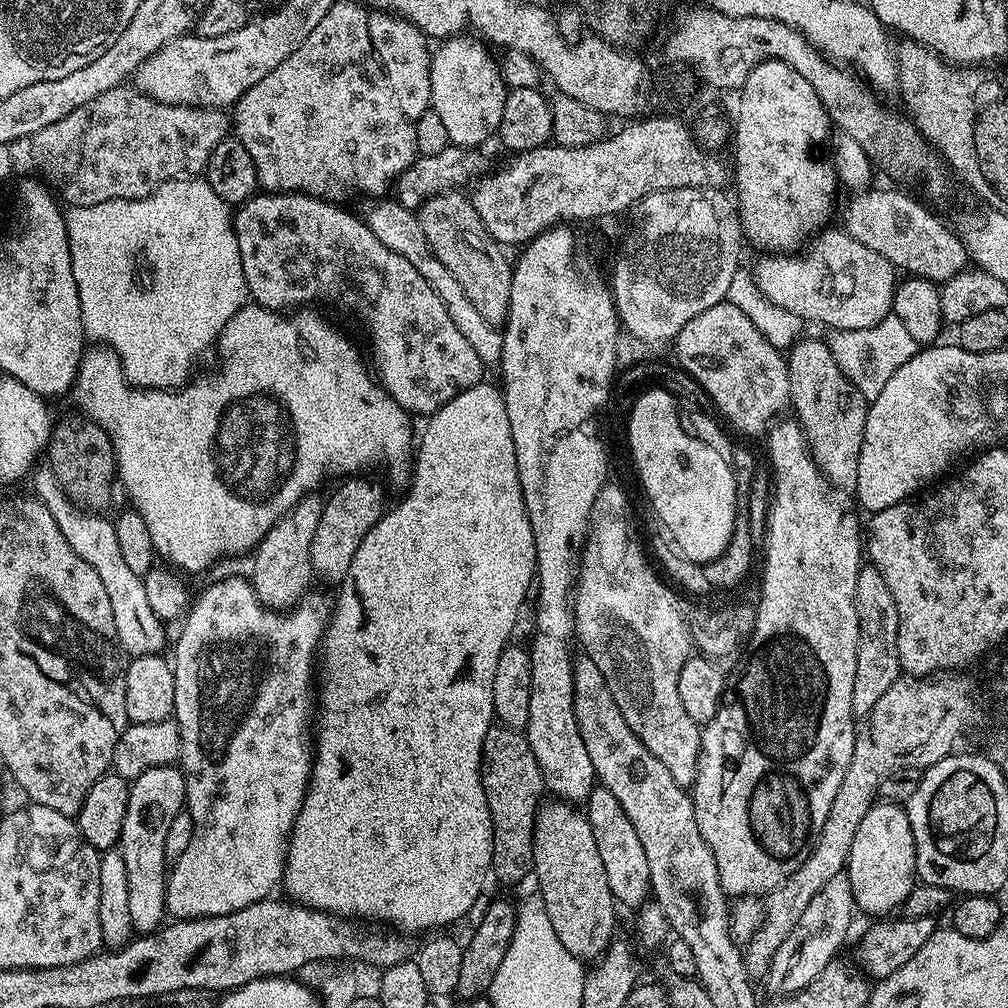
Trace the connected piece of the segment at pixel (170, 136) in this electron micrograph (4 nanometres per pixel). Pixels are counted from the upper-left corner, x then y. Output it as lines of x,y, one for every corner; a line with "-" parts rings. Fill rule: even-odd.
121,86
114,90
106,90
106,94
98,94
98,98
94,98
90,102
78,106
78,110
66,114
66,118
58,118
58,122
50,122
50,126
46,126
32,135
30,137
32,142
32,163
35,171
37,173
40,171
41,174
39,173
39,175
54,189
55,195
65,205
73,208
98,206
98,202
110,202
111,200
141,200
149,196
155,188
162,186
166,182
170,182
171,180
191,180
199,177
207,169
208,163
210,162
210,154
214,154
214,146
218,146
218,142
226,139
230,132
229,117
223,115
225,113
219,108
166,105
156,101
152,97
148,97
135,86

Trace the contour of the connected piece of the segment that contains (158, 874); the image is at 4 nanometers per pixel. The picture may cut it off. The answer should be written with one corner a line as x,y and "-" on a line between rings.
167,764
151,768
131,781
126,802
126,822
122,822
118,847
122,862
126,862
130,918
137,933
155,932
165,923
170,871
170,862
166,858
166,833
174,818
178,818
185,808
184,773
179,767

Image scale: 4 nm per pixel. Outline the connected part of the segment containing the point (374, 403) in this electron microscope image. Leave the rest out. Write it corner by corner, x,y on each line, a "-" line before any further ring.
249,302
240,308
230,322
222,330
218,341
220,348
220,372
212,372
209,376
197,375
188,381
183,388
138,388
129,384
120,365
120,357
112,348
92,346
84,352
80,359
75,384
70,389
70,396
76,399
81,413
90,416
92,421
112,439
112,450
116,453
116,470
119,483
124,483
128,496
132,499
131,507
142,514
142,522
146,522
148,541
151,542
157,557
165,556
167,563
181,573
204,572
216,556
236,556
239,552
251,553
267,532
279,522
303,499
315,493
316,487
327,476
348,478
353,474
363,473
363,468
372,468
375,464
385,464
392,476
407,477
410,465
414,460
414,432
409,413
394,402
394,398
383,388
380,381
370,371
369,365
360,357
360,352
339,332
331,328
312,310
296,310
284,315
271,312
269,308
261,308
255,302

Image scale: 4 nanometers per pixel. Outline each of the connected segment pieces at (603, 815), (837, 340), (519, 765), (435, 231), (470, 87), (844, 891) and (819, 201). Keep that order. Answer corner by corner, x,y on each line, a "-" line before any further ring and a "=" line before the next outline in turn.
599,786
593,787
586,801
586,815
590,822
590,830
594,830
594,838
598,842
598,855
602,857
602,866
606,866
606,882
610,882
610,894
617,905
639,909
645,899
649,899
650,865
646,863
646,850
642,850
642,841
626,818
626,810
618,803
618,798
610,794
610,790
=
891,314
866,330
835,331
831,336
833,338
829,339
828,345
839,369
850,378
850,382
854,383
869,402
878,398
891,375
895,374
900,366
911,363
913,357
918,354
918,345
907,333
902,320
=
493,726
486,734
486,742
482,742
480,777
492,819
491,875
504,884
520,884
534,872
536,814
542,803
540,795
546,792
527,735
514,728
=
460,190
439,192
419,208
418,215
422,234
426,234
426,242
430,242
430,250
438,262
458,278
462,290
466,290
466,298
470,298
478,314
482,314
486,322
503,325
508,319
513,261
504,257
505,249
486,230
471,199
=
472,34
449,36
431,53
431,111
442,118
449,145
458,148
480,148
500,131
502,110
509,89
500,73
497,57
492,57
489,45
=
847,871
834,874
820,890
810,898
810,904
798,918
794,930
786,934
786,942
778,946
770,962
766,977
769,993
777,997
790,996
801,992
810,982
814,982
826,970
826,966
837,959
836,951
844,944
848,931
852,928
852,912
856,908
856,899
852,896
852,887
848,881
=
767,60
754,66
738,90
738,96
740,105
736,108
736,124
734,120
734,200
739,209
743,239
752,240
756,248
764,248
760,250
791,249
788,247
798,243
803,236
819,233
827,225
824,223
831,218
832,207
836,204
836,172
827,159
820,160
820,147
830,140
828,109
818,98
814,86
810,86
798,70
786,66
781,60

